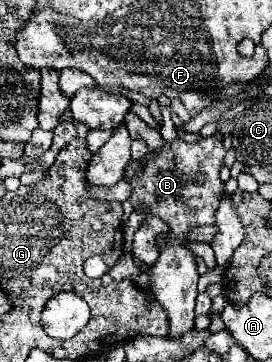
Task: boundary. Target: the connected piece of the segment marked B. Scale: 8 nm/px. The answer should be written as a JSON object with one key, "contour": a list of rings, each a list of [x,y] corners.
{"contour":[[[214,133],[210,139],[194,143],[174,139],[164,141],[158,151],[148,153],[140,163],[130,161],[124,171],[124,181],[132,187],[130,203],[134,213],[144,211],[144,215],[158,215],[168,225],[168,233],[158,239],[160,257],[150,269],[150,281],[156,301],[168,313],[170,337],[180,337],[194,327],[194,299],[198,295],[196,283],[200,275],[196,271],[196,255],[186,243],[190,243],[192,229],[216,225],[216,209],[224,193],[224,181],[220,179],[224,155],[226,149],[222,133]]]}

